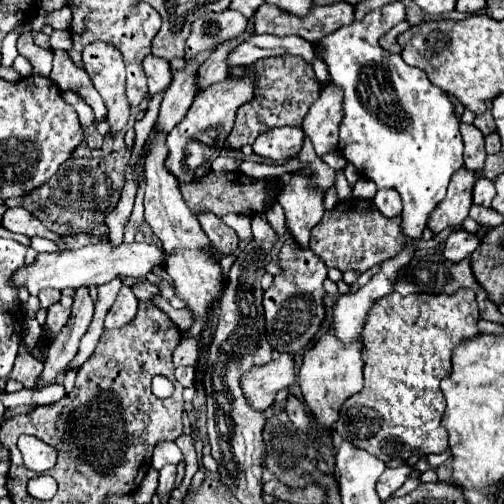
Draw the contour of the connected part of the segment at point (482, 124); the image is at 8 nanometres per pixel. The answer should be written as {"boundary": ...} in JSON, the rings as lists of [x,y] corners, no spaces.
{"boundary":[[[487,108],[485,114],[477,116],[473,124],[475,124],[475,126],[477,126],[485,136],[491,134],[491,132],[495,132],[495,122],[493,122],[493,116],[491,116],[491,108]]]}

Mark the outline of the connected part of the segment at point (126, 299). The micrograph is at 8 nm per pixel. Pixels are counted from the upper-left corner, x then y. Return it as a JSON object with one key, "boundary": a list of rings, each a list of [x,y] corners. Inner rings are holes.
{"boundary":[[[123,286],[117,300],[115,300],[115,304],[107,312],[105,328],[123,328],[123,326],[127,326],[135,318],[137,306],[139,306],[139,300],[135,298],[133,290],[129,286]]]}

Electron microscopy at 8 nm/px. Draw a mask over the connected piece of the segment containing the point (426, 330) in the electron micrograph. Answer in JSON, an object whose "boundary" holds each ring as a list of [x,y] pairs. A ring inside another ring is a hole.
{"boundary":[[[459,290],[455,294],[411,294],[401,298],[397,292],[375,300],[365,322],[365,388],[355,396],[347,398],[341,406],[335,432],[367,450],[383,462],[425,454],[441,454],[447,450],[447,430],[441,426],[441,416],[445,412],[445,398],[439,382],[451,374],[451,354],[453,350],[473,336],[479,336],[477,322],[481,320],[475,294],[471,290]]]}

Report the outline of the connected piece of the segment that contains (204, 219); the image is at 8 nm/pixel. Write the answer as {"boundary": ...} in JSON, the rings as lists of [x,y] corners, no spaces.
{"boundary":[[[203,214],[203,216],[197,216],[197,220],[199,220],[201,228],[205,230],[205,234],[209,236],[211,246],[221,256],[233,254],[233,250],[239,248],[239,236],[237,236],[237,232],[231,230],[229,226],[225,226],[221,218],[211,216],[211,214]]]}

